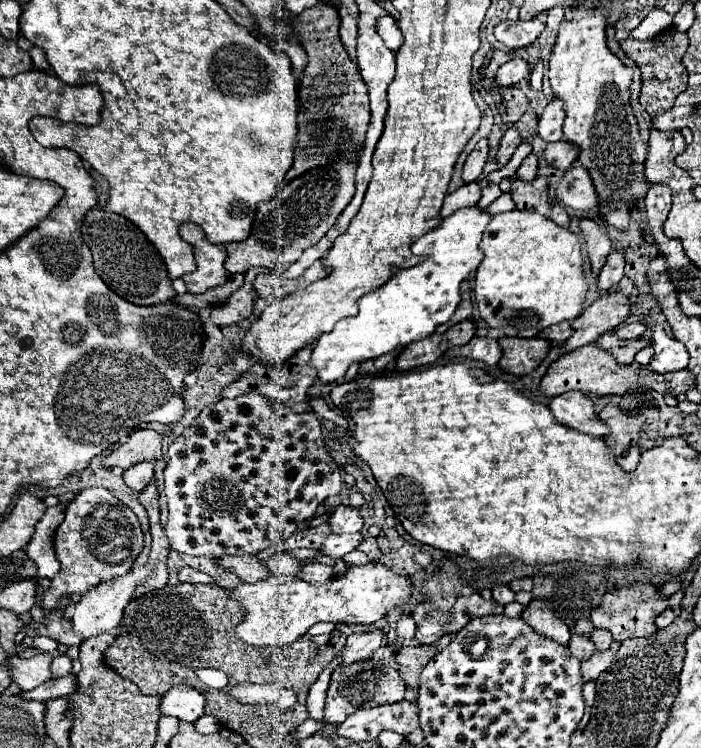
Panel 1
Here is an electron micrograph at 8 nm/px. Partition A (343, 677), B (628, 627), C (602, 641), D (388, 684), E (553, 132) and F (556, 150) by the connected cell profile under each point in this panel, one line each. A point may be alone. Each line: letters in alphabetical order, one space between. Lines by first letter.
A D
B
C
E
F

